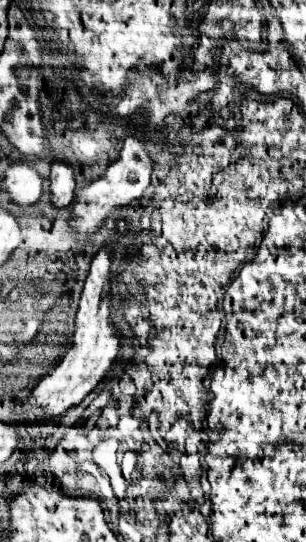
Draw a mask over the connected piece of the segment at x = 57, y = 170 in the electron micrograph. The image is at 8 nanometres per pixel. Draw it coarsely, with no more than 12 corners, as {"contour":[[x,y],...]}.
{"contour":[[61,159],[51,163],[51,201],[73,201],[75,171]]}

